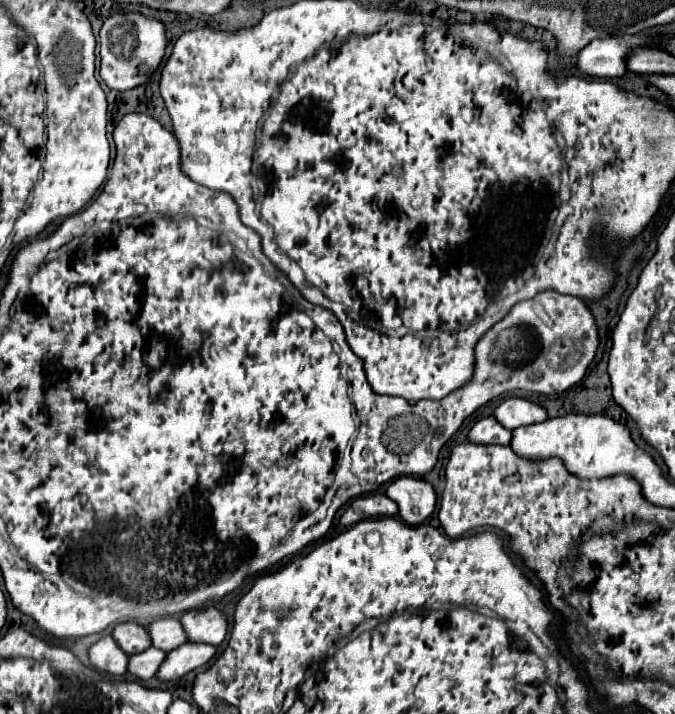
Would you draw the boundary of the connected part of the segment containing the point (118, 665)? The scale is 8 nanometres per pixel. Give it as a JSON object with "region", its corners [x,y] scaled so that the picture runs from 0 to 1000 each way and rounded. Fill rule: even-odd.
{"region":[[[157,889],[148,898],[142,898],[133,912],[130,912],[133,929],[154,943],[163,945],[184,945],[187,943],[187,931],[190,931],[190,917],[175,906],[175,901]]]}

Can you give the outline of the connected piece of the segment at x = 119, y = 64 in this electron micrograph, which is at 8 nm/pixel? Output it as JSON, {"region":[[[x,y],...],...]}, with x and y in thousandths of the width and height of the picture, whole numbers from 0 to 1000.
{"region":[[[172,18],[148,41],[148,108],[172,127],[190,127],[219,113],[243,80],[246,49],[243,35],[234,27],[222,27],[204,18]]]}

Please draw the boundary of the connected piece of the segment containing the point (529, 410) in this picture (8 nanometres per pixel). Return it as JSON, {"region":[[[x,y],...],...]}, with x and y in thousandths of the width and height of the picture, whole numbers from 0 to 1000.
{"region":[[[770,556],[747,559],[732,573],[729,581],[750,601],[764,601],[764,598],[773,598],[773,595],[791,595],[791,592],[800,592],[800,590],[806,590],[812,584],[806,570],[800,570],[800,567],[788,564],[788,562],[770,559]]]}

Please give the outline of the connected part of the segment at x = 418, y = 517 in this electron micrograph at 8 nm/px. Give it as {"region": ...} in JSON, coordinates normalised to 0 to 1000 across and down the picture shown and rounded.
{"region":[[[607,665],[587,668],[578,676],[572,693],[590,704],[593,724],[607,735],[628,732],[640,721],[646,707],[643,682],[628,671],[607,668]]]}

